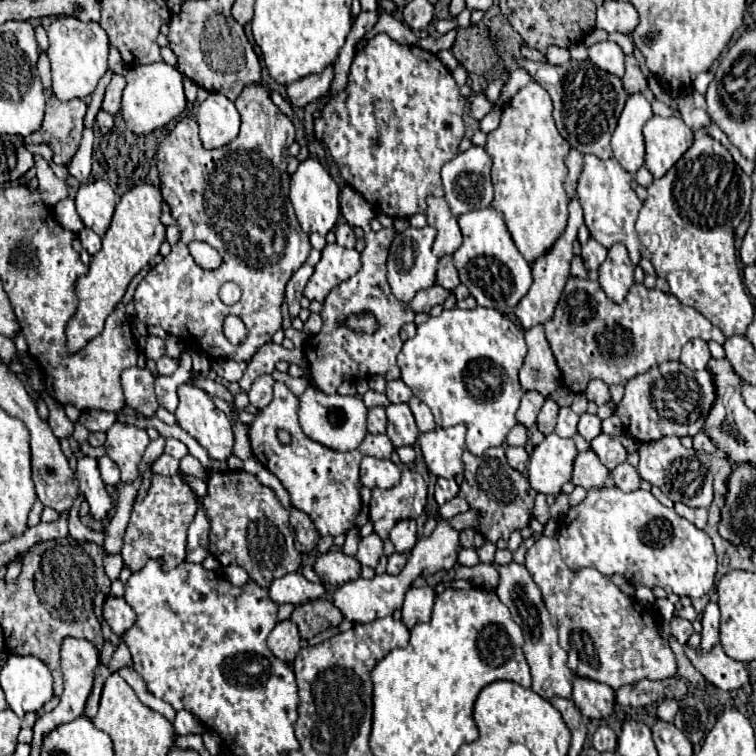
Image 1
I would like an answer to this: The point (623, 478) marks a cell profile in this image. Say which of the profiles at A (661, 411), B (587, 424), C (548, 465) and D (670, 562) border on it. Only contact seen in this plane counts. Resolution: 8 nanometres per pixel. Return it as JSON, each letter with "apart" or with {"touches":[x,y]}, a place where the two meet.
{"A":"apart","B":"apart","C":"apart","D":{"touches":[622,489]}}

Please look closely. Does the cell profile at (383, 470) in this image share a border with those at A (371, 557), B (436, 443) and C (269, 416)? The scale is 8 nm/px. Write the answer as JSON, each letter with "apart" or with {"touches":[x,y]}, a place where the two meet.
{"A":"apart","B":"apart","C":{"touches":[361,462]}}

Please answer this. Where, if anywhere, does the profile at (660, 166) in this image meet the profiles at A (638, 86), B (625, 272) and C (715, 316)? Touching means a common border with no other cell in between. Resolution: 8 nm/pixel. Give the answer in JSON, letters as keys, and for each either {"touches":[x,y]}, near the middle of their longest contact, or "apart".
{"A":"apart","B":"apart","C":{"touches":[678,159]}}

